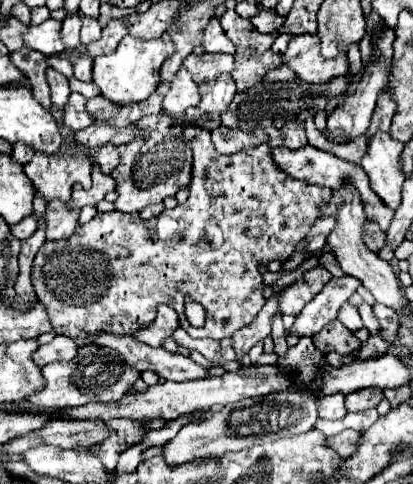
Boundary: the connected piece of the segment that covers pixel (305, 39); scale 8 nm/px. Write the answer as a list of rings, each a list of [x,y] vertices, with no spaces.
[[[299,34],[291,38],[289,48],[283,52],[283,62],[305,82],[329,84],[333,78],[349,72],[347,50],[335,58],[323,58],[319,44],[317,34]]]

